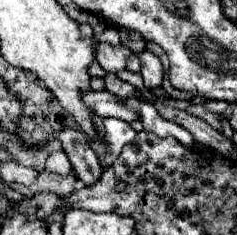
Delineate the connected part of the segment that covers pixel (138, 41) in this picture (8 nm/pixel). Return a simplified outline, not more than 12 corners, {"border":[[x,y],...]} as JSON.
{"border":[[119,29],[121,43],[133,53],[145,51],[145,39],[137,31]]}

